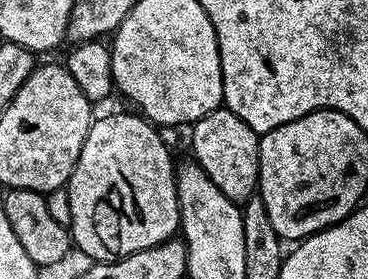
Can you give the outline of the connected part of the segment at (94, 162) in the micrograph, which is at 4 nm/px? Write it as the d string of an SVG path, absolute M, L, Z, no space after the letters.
M115 112L108 120L92 119L75 175L65 185L69 206L75 215L74 247L83 248L87 256L95 256L91 258L131 256L141 248L152 248L164 240L172 239L173 234L181 228L177 190L173 187L176 165L171 164L171 152L163 145L162 138L155 136L156 129L149 126L146 119L135 116Z

